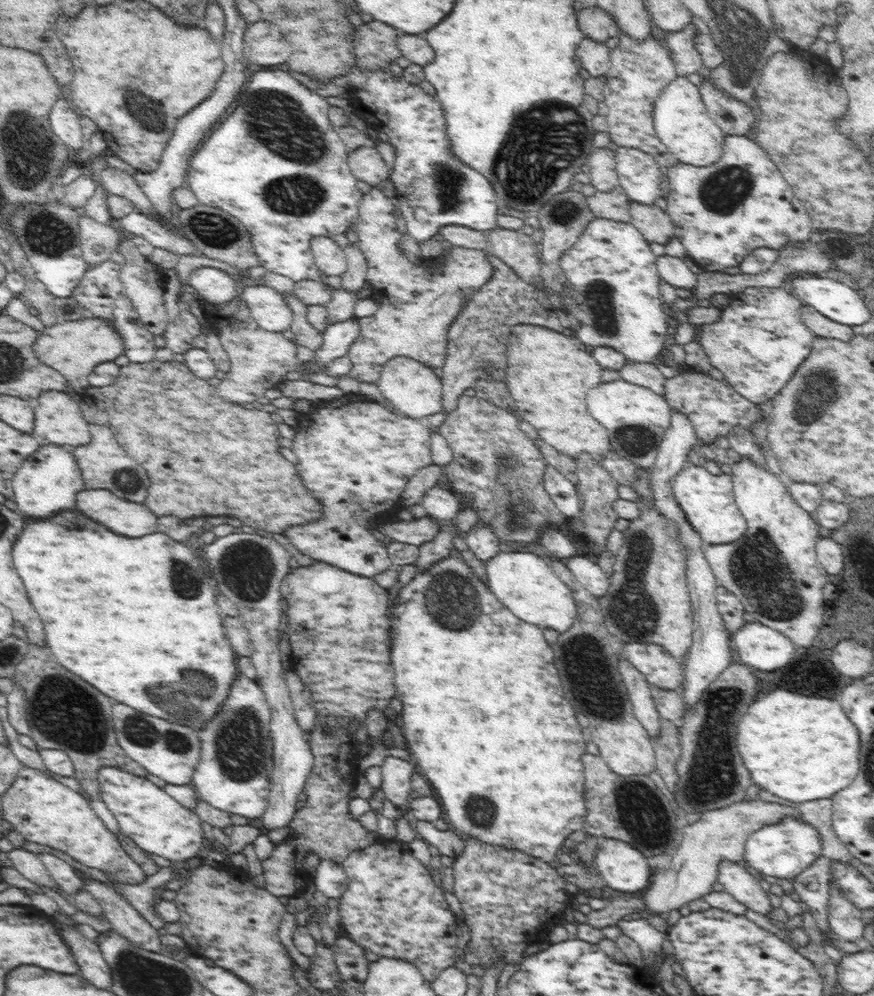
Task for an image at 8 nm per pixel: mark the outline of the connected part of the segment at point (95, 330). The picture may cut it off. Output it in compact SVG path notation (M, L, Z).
M94 316L45 326L33 342L33 351L40 362L64 376L72 391L80 394L88 388L88 374L92 374L94 367L102 362L113 361L123 354L124 349L124 341L115 328L107 320Z

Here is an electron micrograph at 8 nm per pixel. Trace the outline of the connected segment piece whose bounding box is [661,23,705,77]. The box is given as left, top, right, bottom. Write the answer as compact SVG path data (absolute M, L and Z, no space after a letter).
M690 23L678 34L661 35L668 45L671 60L680 77L700 73L705 69L700 54L696 51L695 36L698 33L698 29Z

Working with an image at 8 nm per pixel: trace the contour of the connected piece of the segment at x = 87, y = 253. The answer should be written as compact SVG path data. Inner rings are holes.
M84 214L79 215L79 231L79 248L88 267L117 257L116 250L122 237L116 229Z

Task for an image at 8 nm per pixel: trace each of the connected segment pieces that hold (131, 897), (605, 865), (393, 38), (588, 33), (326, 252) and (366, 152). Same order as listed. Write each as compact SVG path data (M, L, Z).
M159 867L158 872L151 874L147 879L142 882L142 884L124 884L117 881L115 885L112 885L110 883L107 883L110 885L110 887L114 887L122 897L128 899L130 901L130 904L144 916L144 919L152 925L154 928L165 928L166 921L158 915L155 909L155 903L158 900L158 897L156 896L156 888L159 886L162 887L163 884L166 884L166 882L170 882L170 880L174 880L174 878L178 878L177 874L172 871L172 869L169 867Z
M601 837L594 862L605 885L620 892L636 892L649 886L653 868L646 859L624 841Z
M374 20L354 30L356 66L368 71L384 71L403 56L402 51L397 48L400 32L392 26Z
M590 7L577 12L577 24L584 36L604 42L618 36L619 25L602 8Z
M315 236L310 242L315 266L327 276L341 276L348 270L344 249L332 237Z
M369 143L350 151L348 164L352 174L358 180L363 180L373 187L388 178L389 170L386 163L376 148Z

